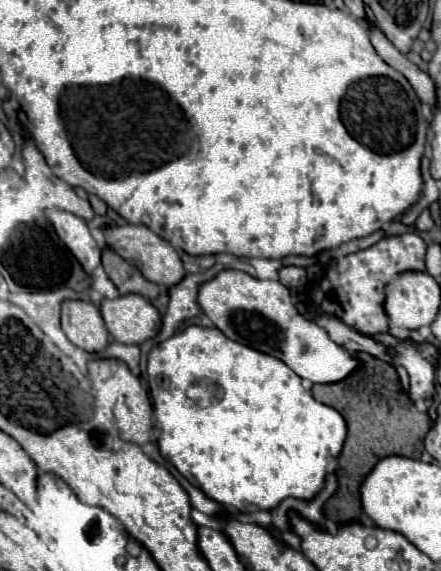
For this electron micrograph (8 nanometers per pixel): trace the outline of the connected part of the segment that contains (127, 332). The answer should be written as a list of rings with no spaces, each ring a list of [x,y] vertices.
[[[140,294],[118,296],[116,300],[102,300],[102,318],[110,336],[122,344],[142,344],[156,336],[160,328],[160,312]]]

